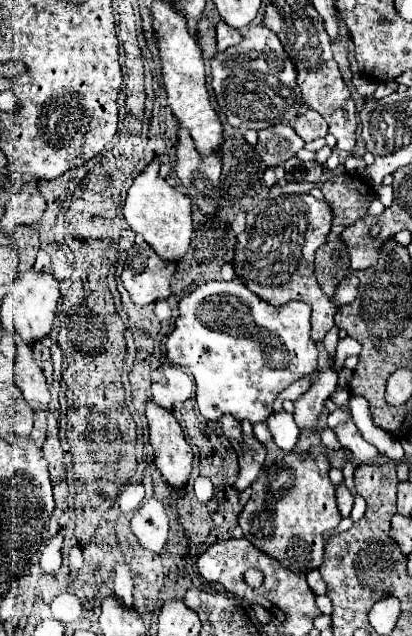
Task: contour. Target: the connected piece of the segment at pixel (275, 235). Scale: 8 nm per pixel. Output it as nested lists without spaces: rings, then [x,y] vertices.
[[[311,194],[283,196],[283,198],[275,200],[275,202],[273,200],[263,200],[253,210],[247,212],[247,228],[237,238],[235,262],[233,262],[237,278],[249,290],[253,290],[261,300],[265,300],[267,304],[279,308],[279,306],[283,306],[283,304],[287,304],[291,300],[307,302],[313,308],[313,314],[311,314],[311,338],[315,342],[321,342],[325,338],[325,334],[335,326],[333,318],[335,318],[337,310],[341,306],[347,306],[347,304],[351,304],[355,300],[357,286],[359,286],[357,276],[347,276],[343,282],[337,284],[333,296],[327,296],[321,290],[319,282],[315,280],[315,274],[313,274],[313,254],[327,240],[331,224],[333,224],[333,210],[331,210],[331,206],[327,204],[327,200],[317,200]]]

